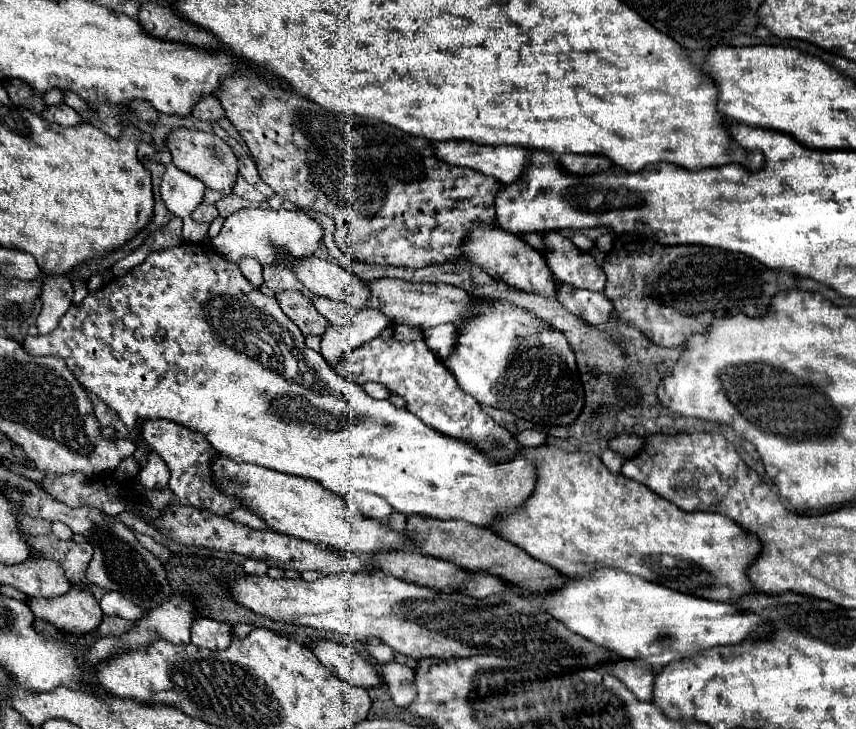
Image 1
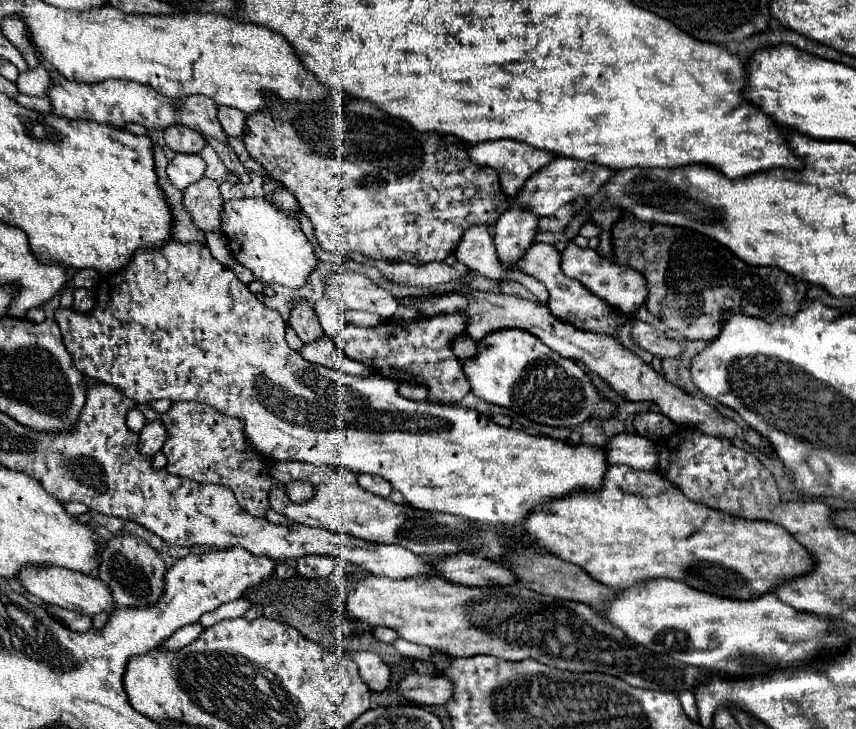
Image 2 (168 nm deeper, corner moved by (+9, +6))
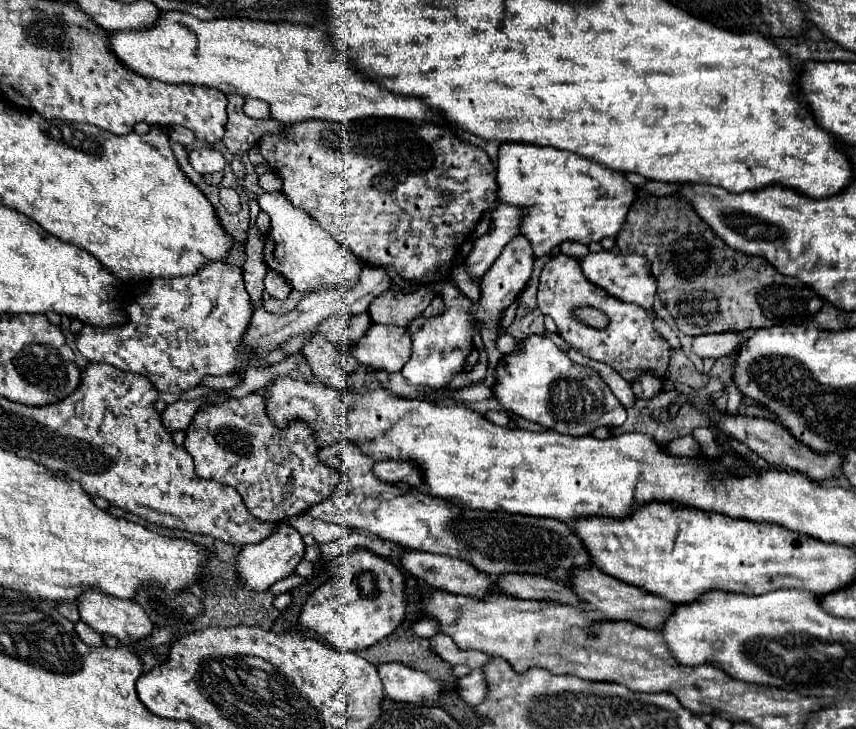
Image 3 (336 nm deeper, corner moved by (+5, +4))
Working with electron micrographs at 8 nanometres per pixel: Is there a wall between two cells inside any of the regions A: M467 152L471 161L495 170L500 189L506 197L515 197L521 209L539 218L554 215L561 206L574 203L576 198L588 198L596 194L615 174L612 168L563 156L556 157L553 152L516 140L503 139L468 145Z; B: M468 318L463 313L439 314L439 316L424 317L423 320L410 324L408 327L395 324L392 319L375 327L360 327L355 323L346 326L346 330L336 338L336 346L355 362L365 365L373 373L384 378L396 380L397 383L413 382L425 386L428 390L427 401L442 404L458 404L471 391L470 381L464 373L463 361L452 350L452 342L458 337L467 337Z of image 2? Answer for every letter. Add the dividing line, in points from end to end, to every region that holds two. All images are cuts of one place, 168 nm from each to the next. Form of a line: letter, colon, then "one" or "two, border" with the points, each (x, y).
A: two, border (556, 158), (536, 171), (523, 184), (516, 196)
B: one

